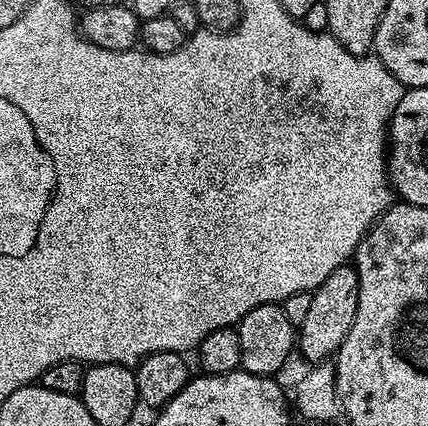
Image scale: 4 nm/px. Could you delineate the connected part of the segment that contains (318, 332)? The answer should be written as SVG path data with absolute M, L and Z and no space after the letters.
M350 263L342 264L321 286L311 293L309 311L305 322L297 328L297 352L310 362L327 362L338 352L345 334L353 327L353 318L357 318L357 290L359 279L357 270Z

